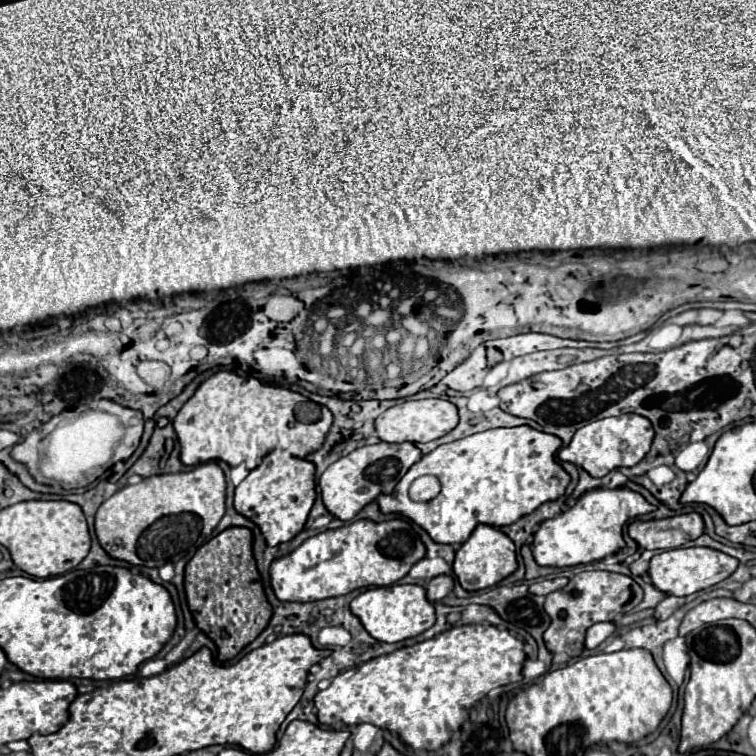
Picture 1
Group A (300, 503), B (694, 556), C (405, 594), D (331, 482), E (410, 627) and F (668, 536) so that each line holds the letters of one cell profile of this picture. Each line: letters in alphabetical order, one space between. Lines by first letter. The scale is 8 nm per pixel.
A
B
C E
D
F

